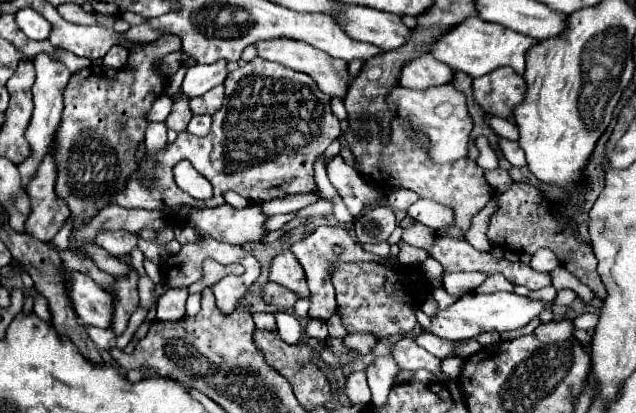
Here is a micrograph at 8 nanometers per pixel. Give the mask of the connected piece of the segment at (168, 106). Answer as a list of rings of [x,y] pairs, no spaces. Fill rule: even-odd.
[[[159,96],[159,100],[157,100],[157,102],[153,104],[153,108],[149,110],[147,118],[149,118],[151,122],[165,121],[172,109],[173,103],[174,102],[170,97]]]

